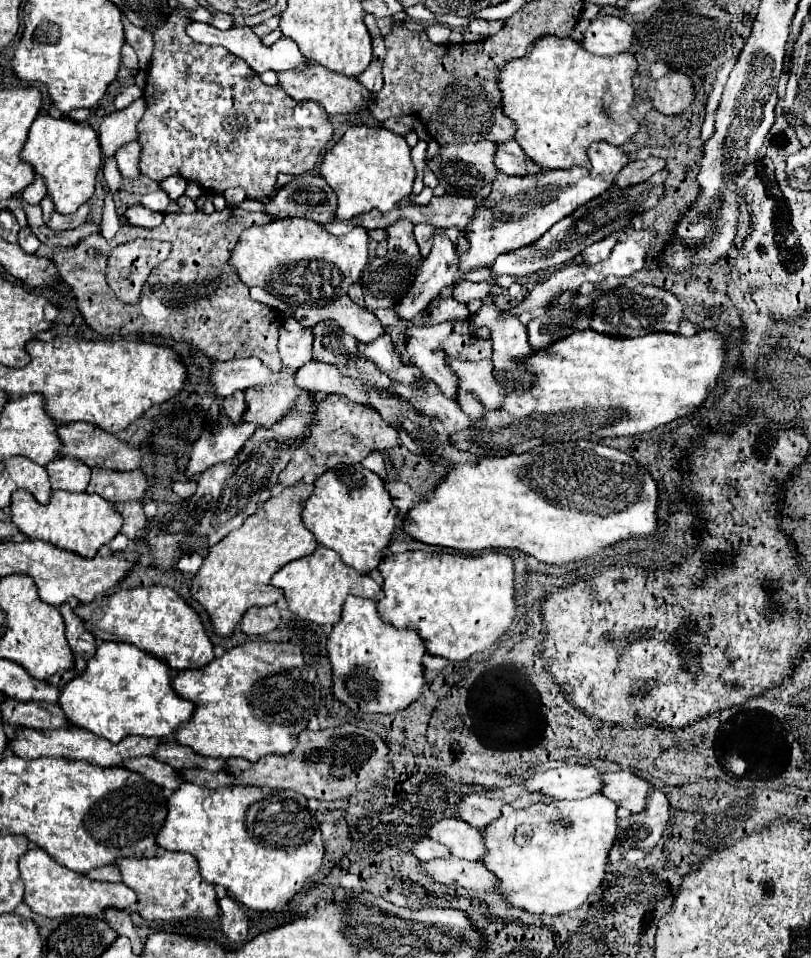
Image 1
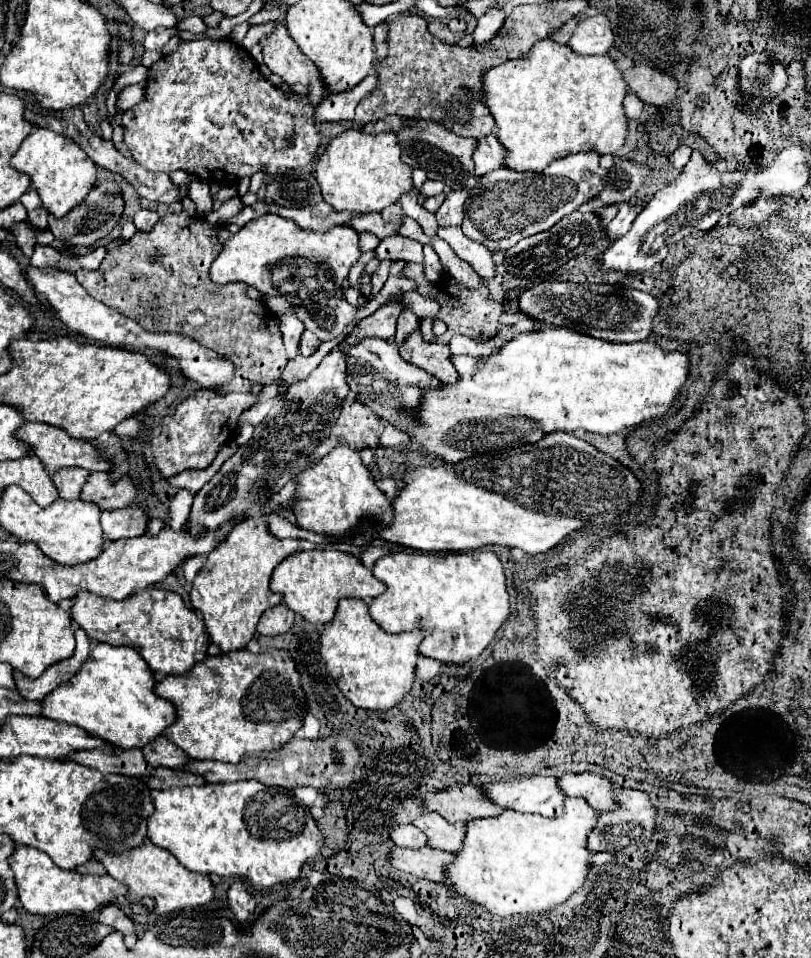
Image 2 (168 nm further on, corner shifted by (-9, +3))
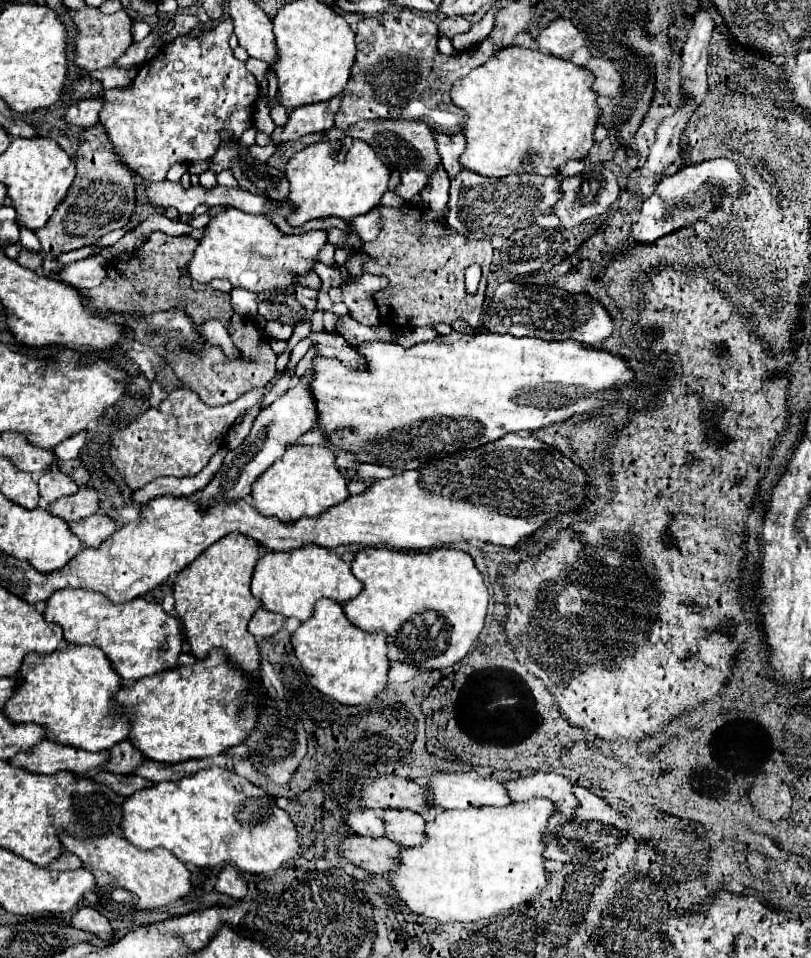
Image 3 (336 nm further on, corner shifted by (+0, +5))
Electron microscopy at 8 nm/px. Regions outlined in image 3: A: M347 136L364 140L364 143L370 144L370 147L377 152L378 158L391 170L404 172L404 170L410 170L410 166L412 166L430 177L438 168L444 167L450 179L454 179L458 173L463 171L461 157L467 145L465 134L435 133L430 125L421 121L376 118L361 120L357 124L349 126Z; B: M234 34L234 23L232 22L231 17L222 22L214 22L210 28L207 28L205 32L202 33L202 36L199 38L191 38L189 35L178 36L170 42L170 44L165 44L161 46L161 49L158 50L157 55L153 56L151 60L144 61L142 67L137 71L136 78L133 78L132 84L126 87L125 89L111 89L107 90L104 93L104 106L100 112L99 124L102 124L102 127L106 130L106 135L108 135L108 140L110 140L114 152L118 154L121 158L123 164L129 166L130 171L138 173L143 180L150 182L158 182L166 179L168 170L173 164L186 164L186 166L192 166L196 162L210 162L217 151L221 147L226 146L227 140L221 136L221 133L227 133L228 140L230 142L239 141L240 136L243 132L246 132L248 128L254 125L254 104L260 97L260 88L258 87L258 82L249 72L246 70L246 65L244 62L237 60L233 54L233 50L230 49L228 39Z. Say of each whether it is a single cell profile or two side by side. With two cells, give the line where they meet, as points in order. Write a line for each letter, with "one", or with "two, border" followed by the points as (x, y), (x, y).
A: two, border (435, 133), (434, 138), (437, 143), (437, 151), (443, 166)
B: one

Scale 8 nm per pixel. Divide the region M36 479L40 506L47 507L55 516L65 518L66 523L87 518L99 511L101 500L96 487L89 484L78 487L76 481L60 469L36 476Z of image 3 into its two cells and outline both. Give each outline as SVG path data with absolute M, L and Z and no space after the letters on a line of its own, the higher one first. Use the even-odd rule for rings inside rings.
M60 469L36 476L36 479L41 497L40 506L43 507L47 507L59 498L69 496L69 494L74 494L79 490L76 481L71 476L62 473Z
M87 484L79 487L79 490L74 494L59 498L51 505L47 505L47 509L55 516L65 518L66 523L72 523L75 520L81 520L81 518L87 518L87 516L97 513L100 502L96 487Z

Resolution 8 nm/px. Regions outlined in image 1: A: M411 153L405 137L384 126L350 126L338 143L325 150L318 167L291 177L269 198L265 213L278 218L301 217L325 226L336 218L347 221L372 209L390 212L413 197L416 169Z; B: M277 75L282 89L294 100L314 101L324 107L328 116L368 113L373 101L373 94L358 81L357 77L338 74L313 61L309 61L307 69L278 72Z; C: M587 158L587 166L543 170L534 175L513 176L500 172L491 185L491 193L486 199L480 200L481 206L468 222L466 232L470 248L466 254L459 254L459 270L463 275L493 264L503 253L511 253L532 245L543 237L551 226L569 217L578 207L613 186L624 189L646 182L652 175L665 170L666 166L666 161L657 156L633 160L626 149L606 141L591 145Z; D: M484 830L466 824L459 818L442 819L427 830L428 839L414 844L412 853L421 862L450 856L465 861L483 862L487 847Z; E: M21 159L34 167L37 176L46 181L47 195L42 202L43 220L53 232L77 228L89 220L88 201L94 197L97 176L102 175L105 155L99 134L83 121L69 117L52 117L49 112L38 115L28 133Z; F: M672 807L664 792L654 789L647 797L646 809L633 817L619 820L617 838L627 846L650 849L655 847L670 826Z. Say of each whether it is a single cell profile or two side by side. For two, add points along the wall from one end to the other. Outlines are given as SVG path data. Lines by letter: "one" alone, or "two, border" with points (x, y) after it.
A: two, border (318, 167), (319, 174), (336, 194), (334, 214), (337, 217)
B: one
C: two, border (631, 158), (614, 178), (615, 185)
D: two, border (429, 838), (441, 843), (451, 855)
E: two, border (47, 194), (54, 208), (59, 213), (72, 213), (80, 205), (87, 204)
F: one

